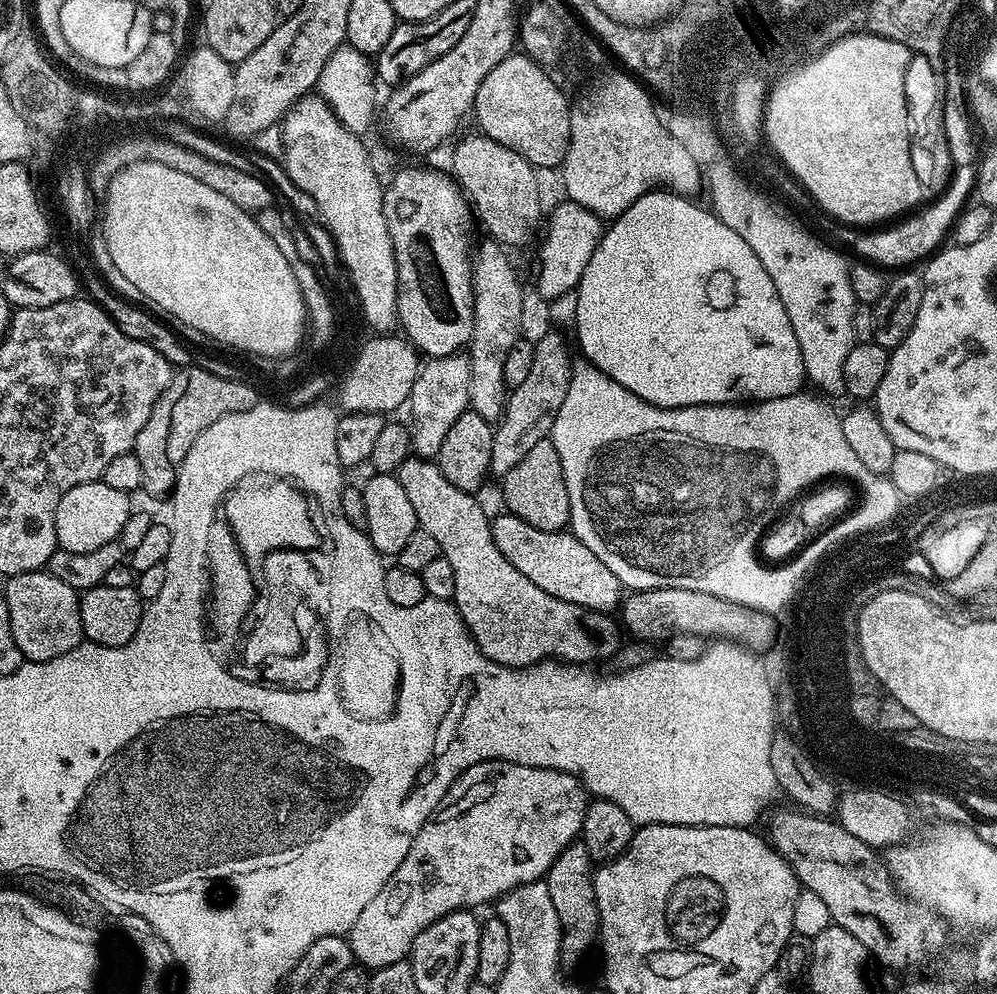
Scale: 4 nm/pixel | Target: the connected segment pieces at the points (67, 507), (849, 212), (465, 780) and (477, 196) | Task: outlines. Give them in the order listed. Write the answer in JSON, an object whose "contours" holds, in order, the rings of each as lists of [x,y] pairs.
{"contours":[[[[100,480],[66,490],[62,502],[58,502],[58,514],[54,514],[57,545],[65,552],[86,554],[98,550],[98,546],[106,546],[106,542],[119,540],[122,526],[126,526],[126,518],[134,510],[134,504],[128,500],[131,500],[129,493],[113,490]]],[[[859,31],[855,35],[834,41],[821,55],[824,60],[815,61],[812,68],[804,73],[804,78],[780,84],[778,94],[772,99],[770,114],[766,116],[765,130],[768,131],[769,144],[778,150],[780,156],[787,161],[787,164],[791,165],[792,169],[795,169],[798,178],[804,179],[806,186],[803,191],[807,195],[812,195],[830,215],[837,216],[838,219],[845,220],[848,224],[868,224],[864,226],[872,226],[875,225],[872,224],[875,220],[888,222],[901,214],[907,213],[909,210],[915,209],[921,203],[919,200],[922,199],[922,193],[912,165],[914,159],[912,151],[914,151],[914,148],[910,143],[908,134],[908,111],[906,110],[906,98],[904,97],[904,75],[914,53],[906,46],[902,46],[902,42],[894,42],[890,38],[882,38],[881,36],[869,35],[867,32]]],[[[483,760],[478,766],[470,766],[453,782],[444,803],[422,826],[390,882],[358,914],[350,933],[353,957],[369,970],[390,966],[401,960],[402,954],[411,953],[414,938],[439,916],[472,910],[475,904],[491,905],[516,887],[543,881],[554,858],[580,836],[585,807],[586,789],[579,776],[505,760]]],[[[475,135],[455,141],[451,175],[460,185],[475,219],[477,216],[484,223],[488,231],[485,233],[501,246],[516,248],[535,234],[536,223],[542,220],[540,188],[536,185],[537,169],[522,158],[522,154],[494,142],[486,135]]]]}

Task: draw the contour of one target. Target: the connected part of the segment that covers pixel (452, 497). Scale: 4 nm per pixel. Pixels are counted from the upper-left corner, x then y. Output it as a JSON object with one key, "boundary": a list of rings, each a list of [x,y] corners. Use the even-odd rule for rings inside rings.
{"boundary":[[[412,454],[400,464],[394,475],[398,482],[402,482],[402,490],[406,490],[410,506],[414,506],[418,527],[434,537],[440,547],[440,555],[450,562],[454,570],[452,600],[481,654],[507,668],[528,668],[541,660],[559,660],[581,666],[595,665],[595,660],[611,661],[622,643],[622,628],[617,617],[566,602],[554,594],[546,594],[546,590],[534,586],[526,574],[514,570],[514,566],[502,558],[502,550],[494,546],[489,513],[484,513],[483,506],[476,501],[473,493],[458,490],[458,486],[454,486],[454,482],[442,474],[439,463]]]}

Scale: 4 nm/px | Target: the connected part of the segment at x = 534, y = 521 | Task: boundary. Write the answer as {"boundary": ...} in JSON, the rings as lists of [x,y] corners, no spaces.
{"boundary":[[[551,439],[536,443],[502,478],[504,484],[504,504],[509,513],[522,522],[530,522],[538,530],[562,532],[569,527],[572,515],[570,514],[570,494],[566,490],[566,482],[562,474],[562,466],[558,458],[558,450],[554,450]]]}

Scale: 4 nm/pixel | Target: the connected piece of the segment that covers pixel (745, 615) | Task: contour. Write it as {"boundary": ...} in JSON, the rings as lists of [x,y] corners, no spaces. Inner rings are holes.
{"boundary":[[[681,588],[629,591],[618,609],[618,620],[629,637],[649,642],[663,642],[674,634],[698,634],[739,644],[749,650],[765,650],[773,647],[778,636],[777,621],[767,612],[723,600],[714,594]]]}

